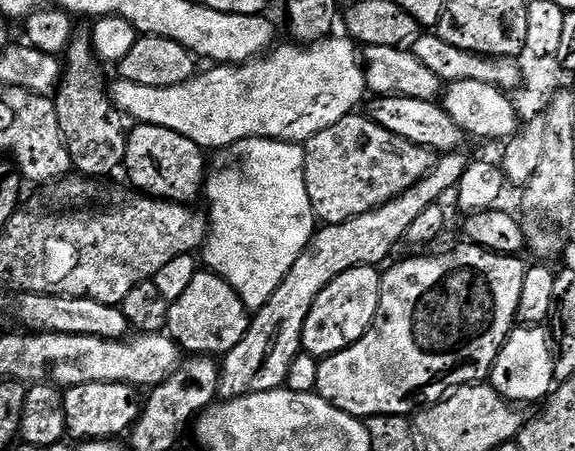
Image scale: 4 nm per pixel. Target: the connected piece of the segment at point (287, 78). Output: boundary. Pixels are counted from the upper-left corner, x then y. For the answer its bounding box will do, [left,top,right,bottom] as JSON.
[107,37,367,149]

